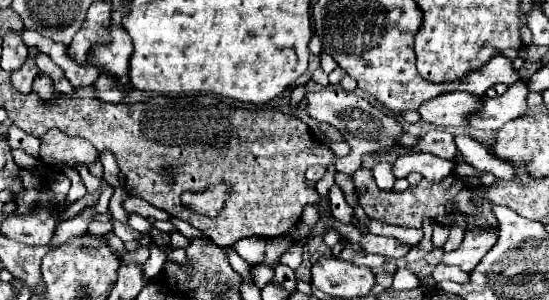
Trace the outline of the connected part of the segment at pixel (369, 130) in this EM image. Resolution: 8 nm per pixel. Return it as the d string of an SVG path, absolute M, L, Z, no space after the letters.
M322 88L318 92L308 92L306 94L308 100L308 108L306 112L318 120L318 122L328 122L332 124L342 136L344 140L350 144L352 154L348 154L346 158L336 162L336 170L342 174L352 176L362 162L362 156L366 152L380 152L380 150L390 150L398 144L398 138L404 134L402 124L386 110L370 104L366 98L362 98L356 92L344 92L344 90L330 90L330 88Z

